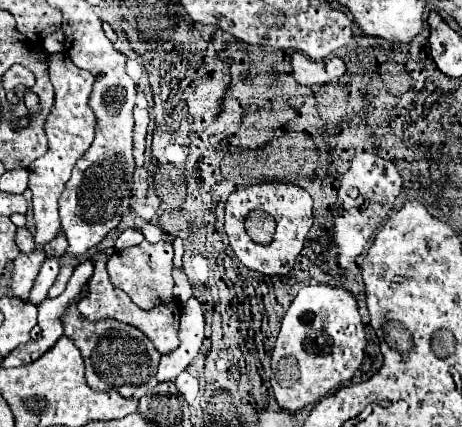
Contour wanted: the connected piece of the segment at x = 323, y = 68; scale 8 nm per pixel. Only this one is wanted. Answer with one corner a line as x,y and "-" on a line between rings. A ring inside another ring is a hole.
302,53
292,55
292,69
296,81
308,87
324,85
346,73
346,65
340,57
330,57
326,61
312,61

